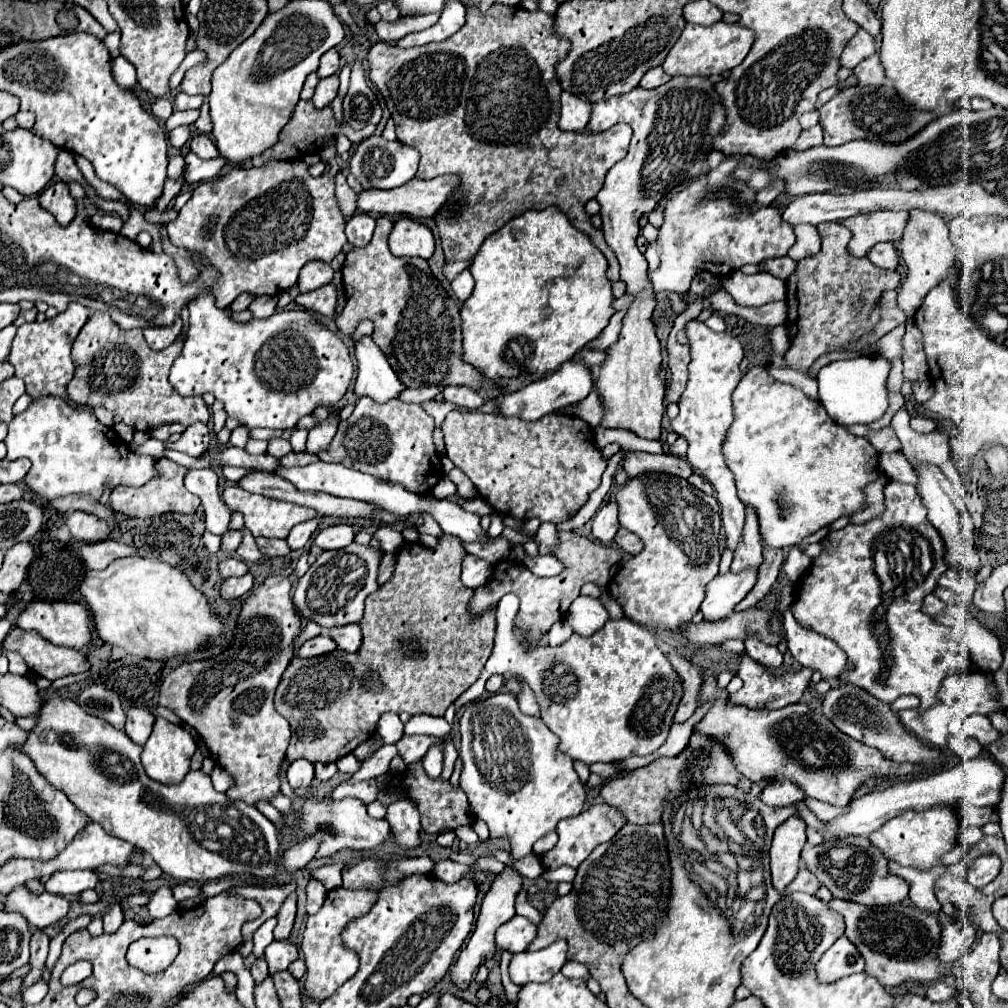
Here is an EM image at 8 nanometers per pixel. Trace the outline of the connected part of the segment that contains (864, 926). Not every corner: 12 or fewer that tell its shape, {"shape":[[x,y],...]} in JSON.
{"shape":[[827,903],[865,957],[897,987],[947,975],[941,925],[915,905]]}

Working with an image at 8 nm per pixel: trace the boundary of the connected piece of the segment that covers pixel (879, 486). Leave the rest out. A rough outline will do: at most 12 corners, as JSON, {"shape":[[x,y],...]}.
{"shape":[[887,477],[867,487],[867,509],[851,515],[855,525],[869,523],[885,511]]}

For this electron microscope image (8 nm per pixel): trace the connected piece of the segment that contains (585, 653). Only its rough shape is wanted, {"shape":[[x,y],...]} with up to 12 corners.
{"shape":[[499,603],[493,673],[533,689],[587,765],[665,743],[681,677],[625,617],[525,647]]}

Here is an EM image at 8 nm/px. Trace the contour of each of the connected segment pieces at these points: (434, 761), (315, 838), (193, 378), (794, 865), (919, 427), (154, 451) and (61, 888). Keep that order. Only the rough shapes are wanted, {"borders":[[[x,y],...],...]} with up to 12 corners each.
{"borders":[[[432,746],[422,759],[433,779],[443,769],[443,746]],[[321,825],[307,843],[293,845],[283,857],[285,869],[305,867],[315,857],[323,837],[333,833]],[[205,293],[169,383],[289,429],[353,379],[307,311],[237,323]],[[799,815],[775,829],[773,887],[783,891],[799,871],[807,825]],[[913,417],[911,427],[917,433],[929,433],[937,427],[933,419]],[[147,439],[137,453],[155,459],[165,457],[165,443],[159,439]],[[55,871],[45,891],[75,897],[95,889],[99,877],[91,871]]]}

